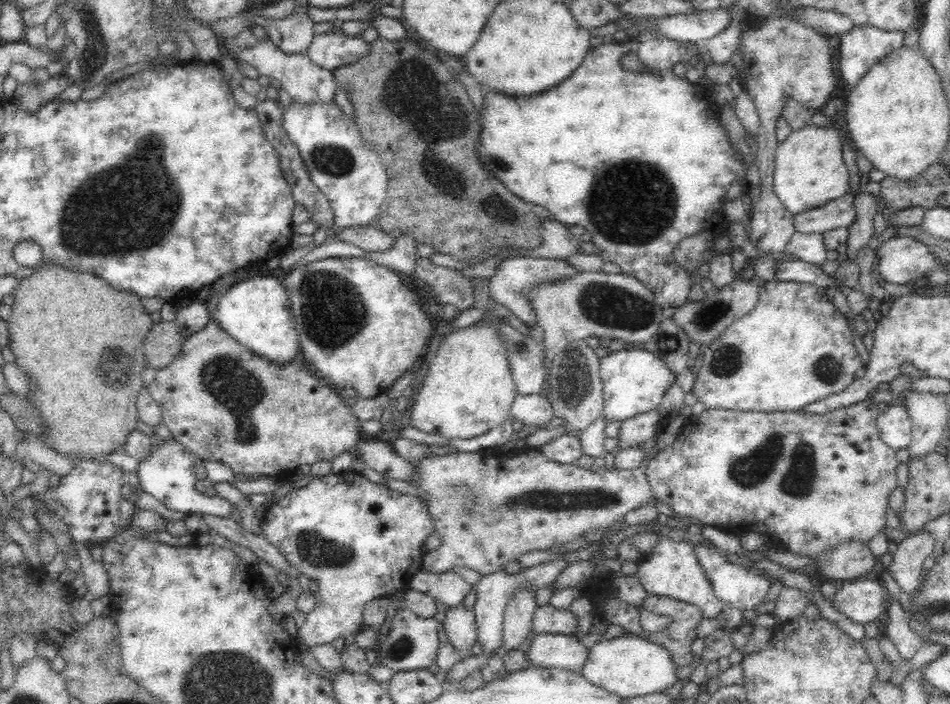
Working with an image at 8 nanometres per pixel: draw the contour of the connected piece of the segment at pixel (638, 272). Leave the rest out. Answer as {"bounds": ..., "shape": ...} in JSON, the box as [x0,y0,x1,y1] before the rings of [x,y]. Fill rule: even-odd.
{"bounds":[474,29,747,307],"shape":[[[644,29],[638,37],[629,38],[623,42],[591,46],[582,64],[578,66],[578,70],[574,70],[564,82],[560,82],[544,92],[530,94],[530,96],[510,96],[496,90],[486,90],[482,94],[482,108],[477,111],[478,119],[480,119],[480,136],[478,136],[478,144],[474,150],[484,169],[488,170],[494,179],[498,179],[510,193],[523,201],[542,205],[550,215],[554,216],[556,221],[563,225],[583,226],[586,232],[592,235],[594,245],[602,251],[604,262],[616,263],[625,276],[636,278],[654,294],[655,301],[661,307],[682,306],[688,301],[691,289],[691,280],[687,270],[675,264],[673,251],[676,246],[687,237],[700,232],[710,232],[712,226],[722,224],[722,220],[724,220],[723,196],[726,195],[726,191],[734,180],[745,178],[747,171],[747,164],[741,164],[740,157],[738,157],[736,149],[733,149],[729,135],[726,135],[716,114],[710,110],[708,104],[704,104],[704,100],[696,98],[694,83],[688,81],[687,78],[682,79],[674,75],[672,67],[678,62],[684,63],[683,54],[680,54],[680,43],[666,38],[662,34]],[[628,52],[634,52],[638,58],[647,61],[648,72],[640,74],[624,70],[620,66],[620,58]]]}

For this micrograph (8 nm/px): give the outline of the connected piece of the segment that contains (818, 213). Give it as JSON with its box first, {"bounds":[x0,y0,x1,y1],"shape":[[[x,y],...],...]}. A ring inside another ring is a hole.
{"bounds":[793,192,855,234],"shape":[[[851,192],[825,205],[793,215],[794,231],[802,234],[826,233],[850,227],[855,220],[855,195]]]}

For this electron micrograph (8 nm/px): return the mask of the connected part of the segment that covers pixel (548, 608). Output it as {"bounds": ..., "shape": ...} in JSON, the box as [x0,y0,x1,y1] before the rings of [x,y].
{"bounds":[531,603,578,635],"shape":[[[550,603],[537,607],[531,620],[531,634],[572,635],[578,630],[576,616],[569,610],[560,610]]]}

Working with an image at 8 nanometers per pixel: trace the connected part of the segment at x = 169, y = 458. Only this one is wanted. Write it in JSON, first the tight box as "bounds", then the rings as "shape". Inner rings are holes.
{"bounds":[137,438,232,517],"shape":[[[175,438],[161,441],[160,444],[154,445],[148,456],[144,460],[140,460],[137,466],[137,477],[139,482],[139,490],[151,494],[166,509],[184,514],[191,512],[199,512],[202,515],[210,514],[217,517],[230,517],[232,512],[232,504],[224,498],[214,496],[208,498],[204,494],[200,494],[195,484],[196,466],[200,465],[203,460],[194,454],[188,447],[178,442]]]}

